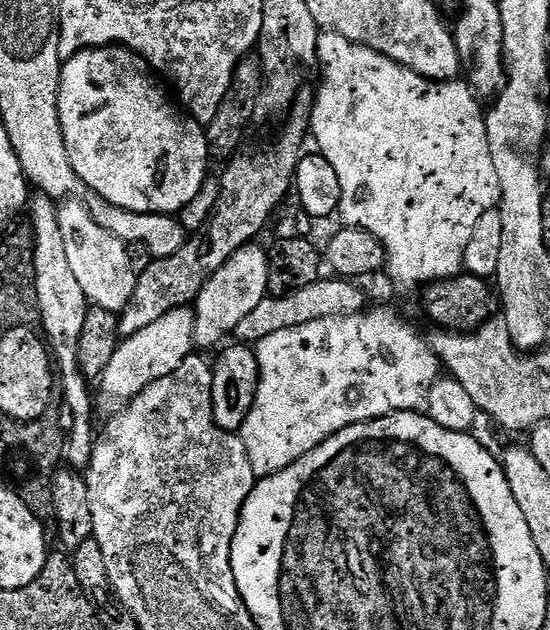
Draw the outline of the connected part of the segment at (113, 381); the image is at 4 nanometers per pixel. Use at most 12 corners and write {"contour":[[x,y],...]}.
{"contour":[[195,311],[121,339],[98,380],[123,406],[193,355]]}

